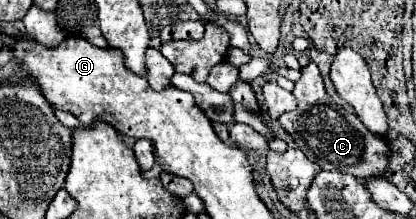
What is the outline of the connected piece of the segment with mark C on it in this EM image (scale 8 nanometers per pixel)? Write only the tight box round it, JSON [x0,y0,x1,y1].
[278,63,390,179]

